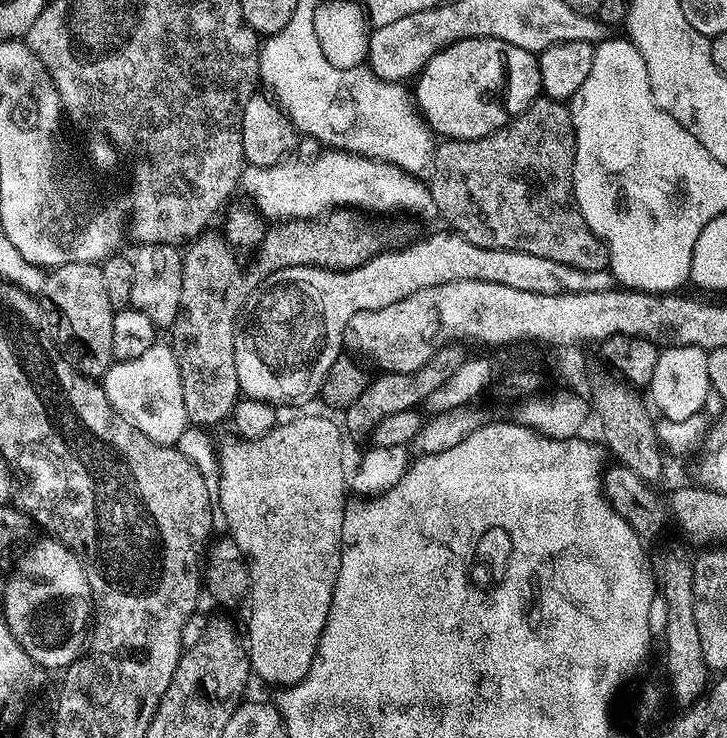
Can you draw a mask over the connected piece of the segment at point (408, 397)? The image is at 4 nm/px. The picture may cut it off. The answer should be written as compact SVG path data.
M449 346L443 348L441 352L436 352L434 358L430 358L430 362L426 362L426 366L422 366L416 372L384 372L377 380L375 377L358 397L358 402L354 402L343 413L342 424L347 435L371 437L372 432L384 418L390 418L392 414L402 414L402 410L419 409L430 394L433 394L434 390L446 382L454 374L454 370L462 365L466 359L466 352L463 350L465 351L460 346Z

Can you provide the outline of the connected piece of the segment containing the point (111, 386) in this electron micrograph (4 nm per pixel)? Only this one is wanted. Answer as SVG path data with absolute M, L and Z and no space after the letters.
M158 342L154 346L150 346L150 350L144 351L138 358L113 362L104 371L102 387L117 416L121 416L126 422L133 424L139 432L146 434L146 438L150 438L154 442L175 446L190 428L186 414L186 402L182 402L180 367L171 343Z

